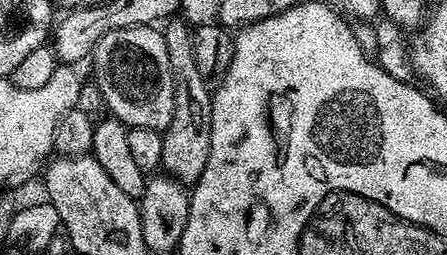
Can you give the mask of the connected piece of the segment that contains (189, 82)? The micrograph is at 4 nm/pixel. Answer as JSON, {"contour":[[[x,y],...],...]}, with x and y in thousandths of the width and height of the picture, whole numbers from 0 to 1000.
{"contour":[[[385,71],[365,98],[362,122],[389,306],[389,463],[380,463],[380,494],[362,518],[358,659],[400,722],[434,729],[452,667],[461,667],[470,604],[474,361],[468,318],[443,275],[443,243],[434,243],[432,114],[418,110],[403,71]]]}

